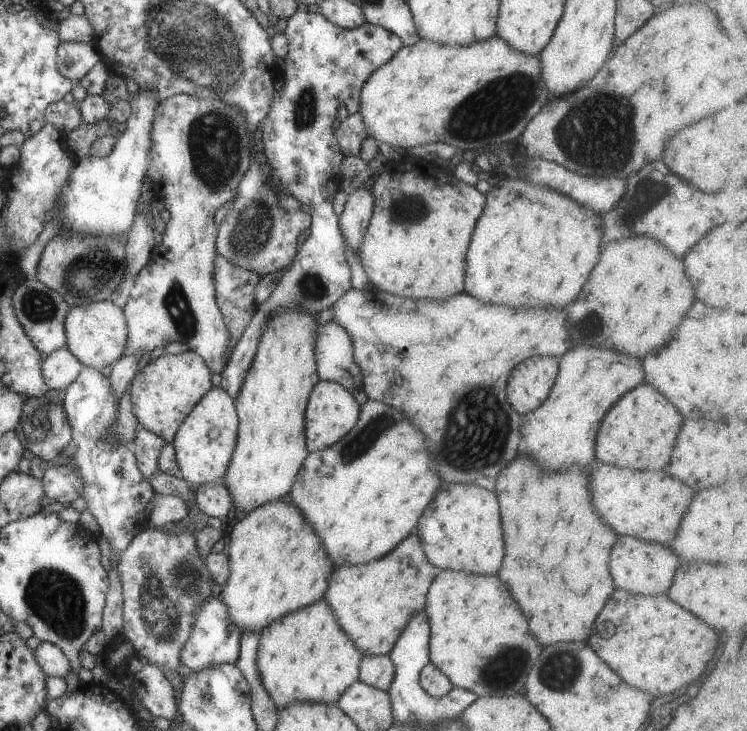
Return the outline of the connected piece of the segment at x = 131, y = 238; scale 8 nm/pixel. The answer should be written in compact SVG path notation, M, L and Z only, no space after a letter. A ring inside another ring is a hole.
M146 203L143 204L143 208L133 218L133 224L131 224L128 232L125 248L123 248L123 254L125 254L123 280L132 278L139 273L139 270L147 263L149 254L151 254L151 250L156 244L153 230L151 230L151 226L147 222L147 214L150 214L150 211Z

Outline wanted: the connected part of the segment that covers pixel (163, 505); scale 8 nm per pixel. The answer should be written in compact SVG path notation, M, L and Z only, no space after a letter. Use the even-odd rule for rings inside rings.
M154 493L149 502L152 502L152 509L147 518L149 529L162 529L167 523L181 521L189 515L185 502L179 496Z

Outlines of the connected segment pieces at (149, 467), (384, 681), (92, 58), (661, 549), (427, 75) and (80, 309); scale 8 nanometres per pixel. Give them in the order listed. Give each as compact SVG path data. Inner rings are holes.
M138 426L135 438L131 440L137 469L143 478L148 481L155 472L159 472L157 456L166 444L159 436Z
M388 654L385 656L362 656L359 662L358 680L387 692L393 681L393 664Z
M60 42L56 49L56 68L64 77L79 81L100 60L93 43Z
M619 536L609 554L609 572L615 588L623 588L640 595L665 594L671 584L673 572L677 570L677 562L679 560L675 558L675 554L671 554L671 550L665 546Z
M496 34L467 46L441 46L429 40L419 40L397 50L385 64L367 76L359 90L357 113L365 126L366 136L378 145L383 143L389 148L417 152L423 144L440 142L470 157L487 151L491 144L517 138L548 101L548 90L540 75L541 65L539 54L519 52Z
M109 299L71 307L65 316L64 332L65 347L71 355L82 367L87 366L97 371L111 366L122 356L128 338L125 316L121 308Z

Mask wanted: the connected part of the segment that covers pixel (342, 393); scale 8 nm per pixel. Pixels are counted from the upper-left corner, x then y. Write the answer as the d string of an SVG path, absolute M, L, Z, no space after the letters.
M329 381L315 382L311 388L304 411L304 436L307 451L317 451L332 446L340 440L354 425L358 418L360 407L353 396L339 384Z

